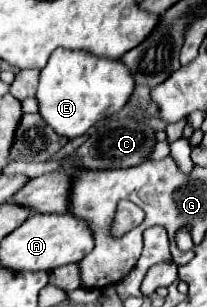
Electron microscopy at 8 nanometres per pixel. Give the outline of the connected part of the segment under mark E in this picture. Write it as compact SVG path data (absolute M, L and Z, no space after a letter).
M59 48L49 58L49 64L41 70L37 100L39 112L57 134L77 138L85 134L95 122L119 112L131 98L135 80L129 68L121 60L109 60L93 56L87 50L65 50Z

